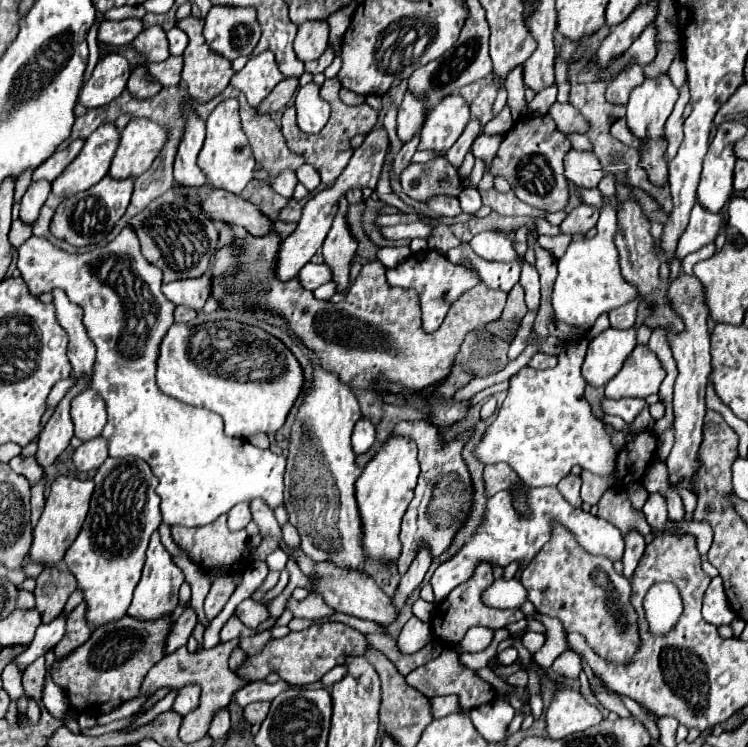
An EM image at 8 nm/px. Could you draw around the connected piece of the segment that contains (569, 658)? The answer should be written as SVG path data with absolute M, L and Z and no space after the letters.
M564 651L552 665L552 669L562 675L562 677L578 677L580 671L582 671L582 665L580 665L580 657L574 653L574 651Z

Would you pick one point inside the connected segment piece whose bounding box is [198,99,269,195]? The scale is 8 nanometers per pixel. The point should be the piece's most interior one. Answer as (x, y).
(228, 162)

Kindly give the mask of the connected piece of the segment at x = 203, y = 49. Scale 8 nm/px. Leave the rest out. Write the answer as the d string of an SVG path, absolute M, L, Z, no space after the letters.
M186 17L186 19L180 19L180 21L176 23L176 27L180 27L182 31L186 31L188 39L190 39L190 41L188 41L188 47L186 47L186 51L184 51L182 81L186 83L188 93L190 93L196 101L206 103L208 99L216 97L216 95L230 83L234 71L232 71L228 59L224 59L222 55L218 55L216 51L212 51L212 49L208 47L208 43L204 41L204 35L202 35L202 25L204 25L204 21L198 19L198 17Z

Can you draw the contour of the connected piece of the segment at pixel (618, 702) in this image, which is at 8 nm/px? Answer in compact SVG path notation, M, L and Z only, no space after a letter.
M590 683L590 689L592 689L594 697L598 699L598 703L600 703L604 709L608 709L608 711L612 711L612 713L616 713L618 717L634 720L631 717L632 715L630 711L624 707L622 699L620 699L616 693L610 693L610 691L598 691L598 689L594 689L594 687L592 687L592 683Z

